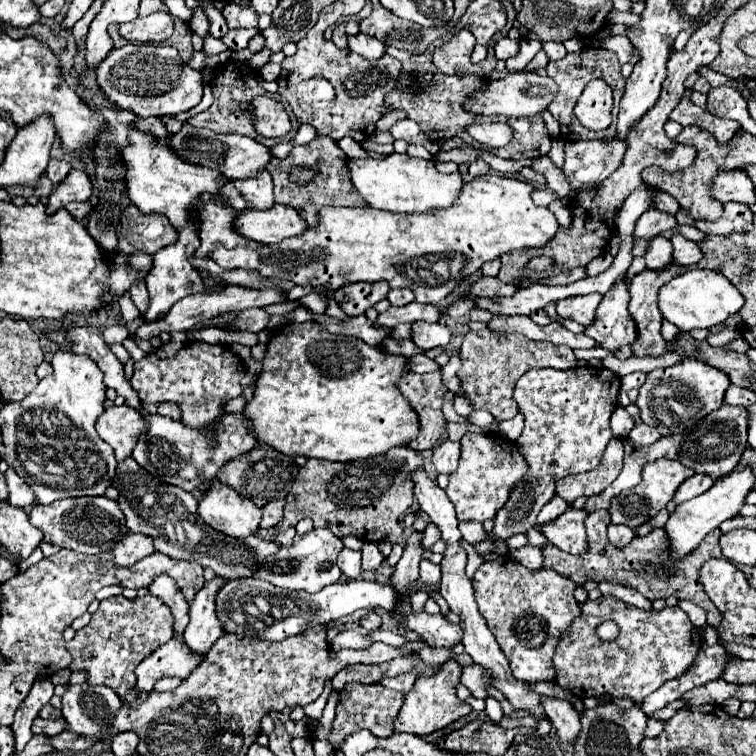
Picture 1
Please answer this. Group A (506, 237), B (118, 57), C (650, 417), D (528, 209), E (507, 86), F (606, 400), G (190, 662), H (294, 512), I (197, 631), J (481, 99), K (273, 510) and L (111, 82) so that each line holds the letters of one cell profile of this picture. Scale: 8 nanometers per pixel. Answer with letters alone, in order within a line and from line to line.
A D
B L
C
E J
F
G
H
I
K

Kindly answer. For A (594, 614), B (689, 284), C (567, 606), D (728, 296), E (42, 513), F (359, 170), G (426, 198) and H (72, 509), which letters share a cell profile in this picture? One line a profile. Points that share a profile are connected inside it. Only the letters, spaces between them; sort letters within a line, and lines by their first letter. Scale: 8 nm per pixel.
A
B D
C
E H
F G

